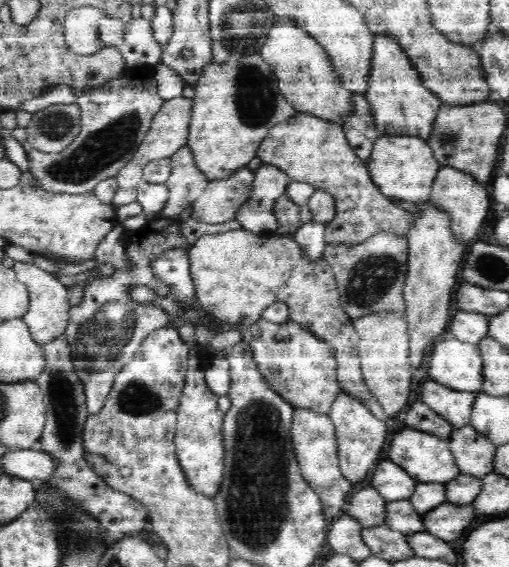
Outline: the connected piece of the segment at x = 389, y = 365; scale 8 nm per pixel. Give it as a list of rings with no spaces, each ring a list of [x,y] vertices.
[[[381,311],[354,321],[354,328],[359,336],[358,356],[364,382],[383,406],[387,419],[397,416],[401,409],[408,407],[407,401],[409,401],[411,381],[413,381],[407,354],[409,334],[406,319]]]

